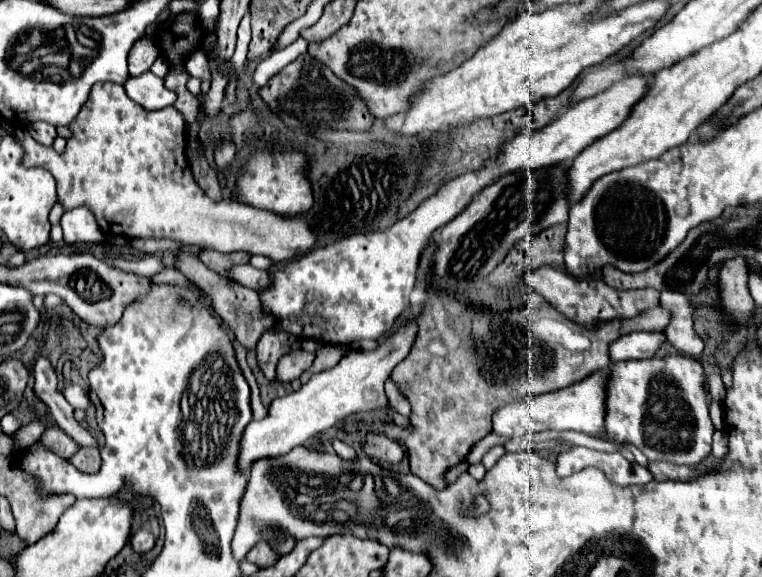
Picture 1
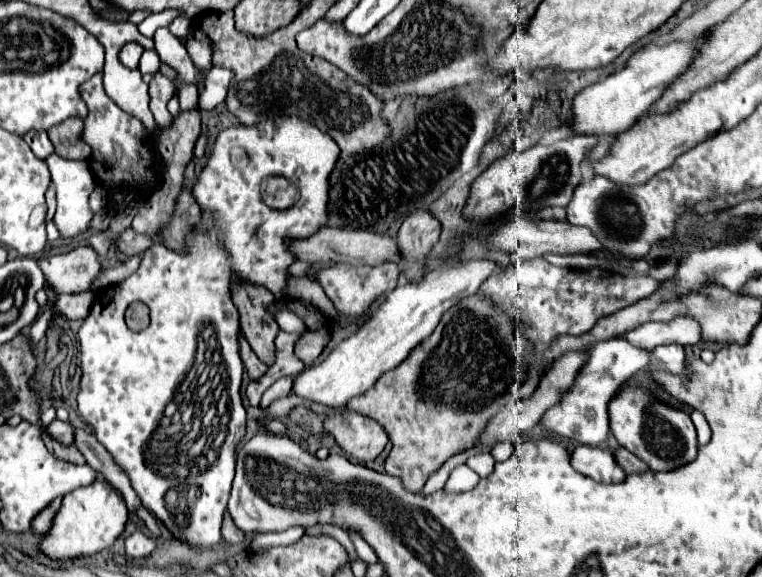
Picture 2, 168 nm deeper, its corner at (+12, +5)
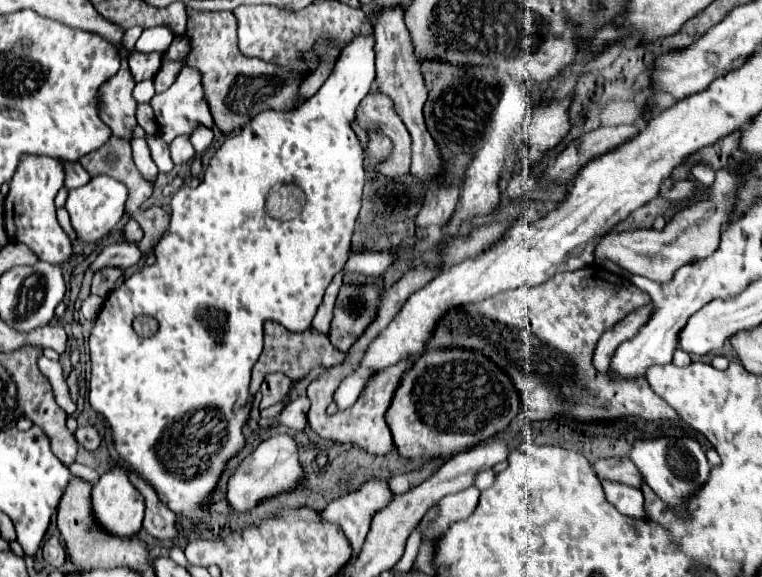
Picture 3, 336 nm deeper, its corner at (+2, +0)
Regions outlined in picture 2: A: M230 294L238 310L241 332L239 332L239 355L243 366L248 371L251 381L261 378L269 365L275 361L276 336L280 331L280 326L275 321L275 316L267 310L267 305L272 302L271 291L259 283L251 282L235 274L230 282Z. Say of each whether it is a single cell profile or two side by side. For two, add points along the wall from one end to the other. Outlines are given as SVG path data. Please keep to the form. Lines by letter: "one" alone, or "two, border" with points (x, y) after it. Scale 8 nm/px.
A: two, border (242, 331), (251, 350), (267, 366)

